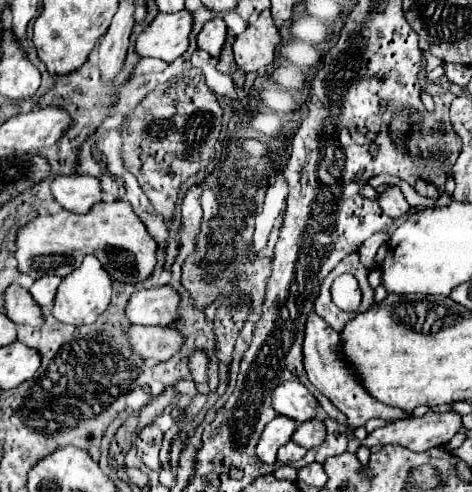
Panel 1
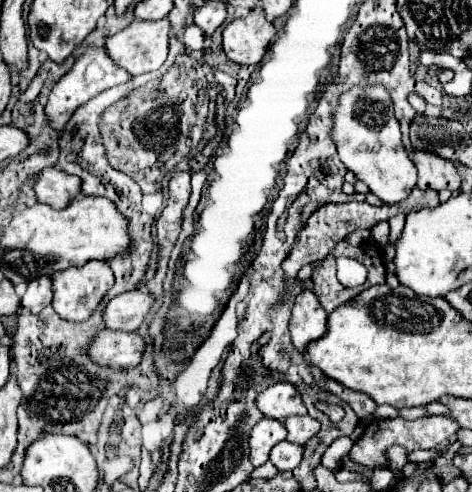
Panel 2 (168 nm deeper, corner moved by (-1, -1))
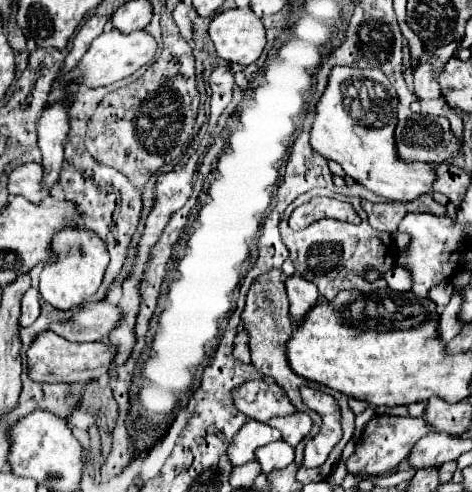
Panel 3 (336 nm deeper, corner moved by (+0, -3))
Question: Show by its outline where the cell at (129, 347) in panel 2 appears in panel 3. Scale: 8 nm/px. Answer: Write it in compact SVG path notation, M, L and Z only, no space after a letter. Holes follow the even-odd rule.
M53 331L39 333L31 347L27 349L27 371L29 379L39 383L87 383L93 379L99 379L109 371L109 365L115 357L113 347L103 345L99 341L95 343L69 343L67 339L61 339Z

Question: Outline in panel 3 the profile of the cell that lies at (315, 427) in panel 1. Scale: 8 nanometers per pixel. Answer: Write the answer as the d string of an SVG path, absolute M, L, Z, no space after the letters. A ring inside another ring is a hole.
M295 411L293 415L285 415L285 417L275 417L269 419L269 425L281 431L281 439L287 441L289 445L297 445L309 431L311 431L311 419L305 413Z

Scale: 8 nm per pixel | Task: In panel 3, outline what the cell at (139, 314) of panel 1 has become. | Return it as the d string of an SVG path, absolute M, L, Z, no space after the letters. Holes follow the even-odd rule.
M107 301L85 303L71 319L57 321L49 325L49 331L65 337L67 341L99 341L111 329L117 327L121 319L121 311L117 305Z

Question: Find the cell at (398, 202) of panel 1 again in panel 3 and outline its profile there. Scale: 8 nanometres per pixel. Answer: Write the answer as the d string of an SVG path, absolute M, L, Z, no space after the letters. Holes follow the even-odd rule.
M333 67L327 87L315 105L309 143L325 159L337 161L349 177L369 191L389 201L413 201L431 193L437 175L429 163L401 163L397 159L393 135L397 103L399 97L381 69Z

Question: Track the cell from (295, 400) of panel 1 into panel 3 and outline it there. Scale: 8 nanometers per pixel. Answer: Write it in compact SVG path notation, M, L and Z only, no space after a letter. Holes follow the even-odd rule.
M273 379L245 381L233 389L233 405L249 419L267 423L277 415L291 415L295 407L285 399L281 387L273 387Z

